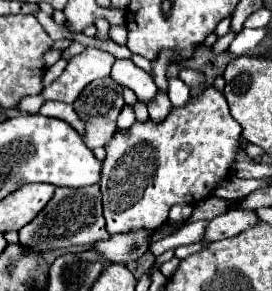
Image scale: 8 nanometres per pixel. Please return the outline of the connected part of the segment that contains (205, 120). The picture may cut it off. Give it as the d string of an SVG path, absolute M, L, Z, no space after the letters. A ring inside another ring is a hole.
M213 85L205 87L197 97L191 97L183 107L171 107L169 115L165 117L165 121L159 121L155 123L153 119L147 119L147 121L135 121L131 129L117 129L115 135L111 137L111 141L105 145L105 161L103 161L103 171L101 171L101 193L103 193L103 215L105 215L105 221L107 221L107 231L109 233L131 233L131 231L137 231L137 229L159 229L165 221L167 221L167 215L169 215L169 209L177 203L189 203L189 205L197 205L199 201L207 199L207 195L211 197L217 189L217 185L221 181L225 181L227 177L231 177L231 165L237 161L237 153L241 151L243 147L243 137L241 137L241 125L231 117L229 113L229 107L227 107L227 99L221 91L217 91Z

